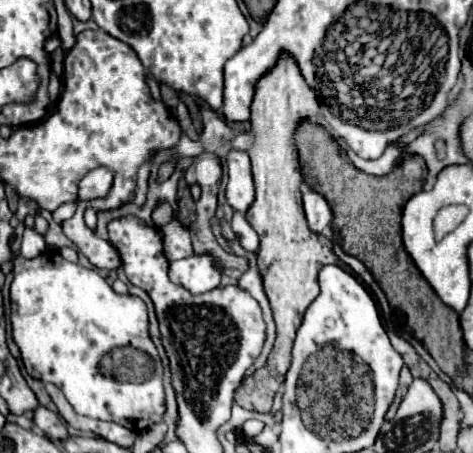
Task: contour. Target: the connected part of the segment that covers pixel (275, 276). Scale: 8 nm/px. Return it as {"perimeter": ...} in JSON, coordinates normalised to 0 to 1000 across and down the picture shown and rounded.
{"perimeter":[[[594,121],[586,143],[552,170],[543,183],[543,205],[531,232],[531,289],[539,298],[535,325],[522,333],[535,364],[539,395],[539,444],[518,470],[526,497],[548,519],[543,589],[556,616],[560,651],[569,660],[577,704],[586,717],[581,762],[569,779],[564,801],[522,832],[497,863],[497,885],[543,912],[569,912],[586,859],[603,841],[603,823],[615,801],[615,766],[624,735],[641,709],[653,669],[674,651],[670,603],[683,585],[721,585],[700,554],[700,528],[666,519],[653,510],[632,408],[641,400],[632,377],[624,289],[641,263],[662,263],[674,249],[674,223],[662,196],[645,188],[645,174],[615,121]]]}

